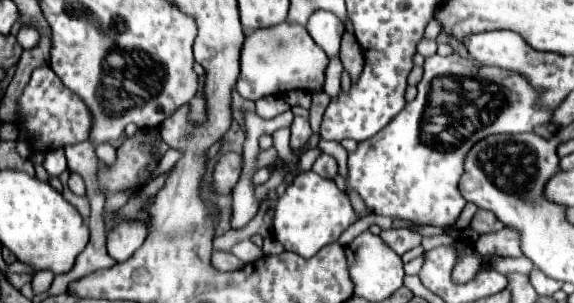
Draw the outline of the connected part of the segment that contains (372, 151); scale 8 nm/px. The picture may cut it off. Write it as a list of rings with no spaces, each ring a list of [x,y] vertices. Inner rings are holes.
[[[456,53],[448,57],[430,55],[424,61],[424,77],[418,83],[418,95],[414,101],[410,101],[398,117],[394,117],[380,133],[374,137],[358,143],[356,151],[348,153],[348,177],[346,177],[346,193],[356,191],[370,215],[382,215],[382,217],[400,217],[410,219],[422,225],[436,225],[446,227],[454,223],[466,201],[458,191],[458,181],[464,173],[464,157],[476,141],[482,141],[490,135],[500,133],[534,133],[538,125],[546,125],[552,121],[550,109],[538,109],[540,91],[526,81],[524,75],[512,73],[508,69],[498,67],[484,67],[476,65],[466,57],[460,57]],[[436,77],[472,77],[472,85],[466,85],[464,95],[460,97],[460,103],[448,103],[440,109],[436,115],[428,115],[426,119],[426,107],[430,103],[430,87]]]

